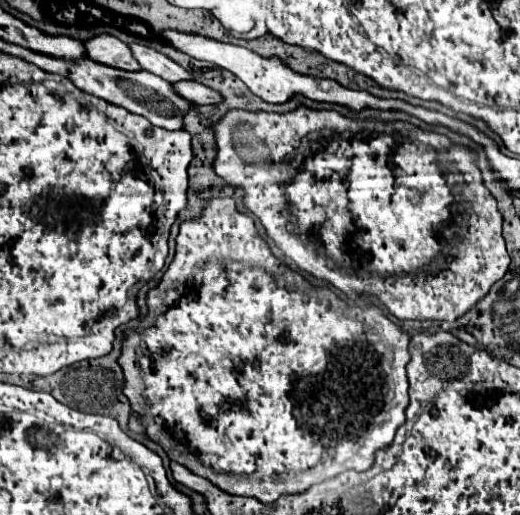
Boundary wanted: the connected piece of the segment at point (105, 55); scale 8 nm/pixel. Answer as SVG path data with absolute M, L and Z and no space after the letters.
M98 35L86 41L84 45L88 51L88 57L96 63L116 67L122 71L142 71L140 63L132 55L132 49L112 35Z

